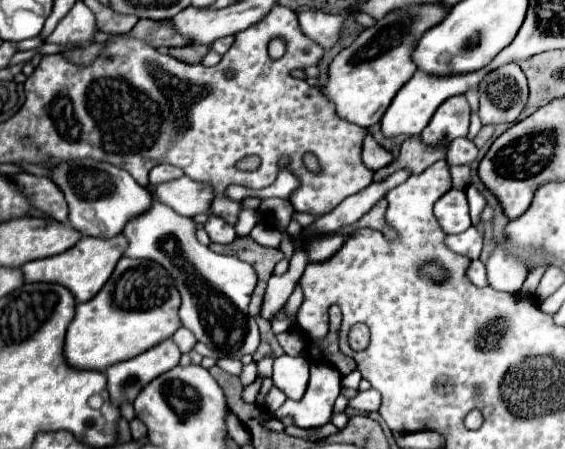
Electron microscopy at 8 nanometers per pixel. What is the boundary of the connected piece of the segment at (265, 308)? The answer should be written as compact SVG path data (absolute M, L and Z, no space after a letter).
M298 245L294 251L294 257L290 259L290 267L284 275L272 275L266 295L264 295L264 303L260 309L260 317L264 317L266 321L272 321L276 317L276 313L286 305L290 293L294 291L294 285L298 283L300 275L304 273L304 267L308 265L308 257L304 255L302 247Z

